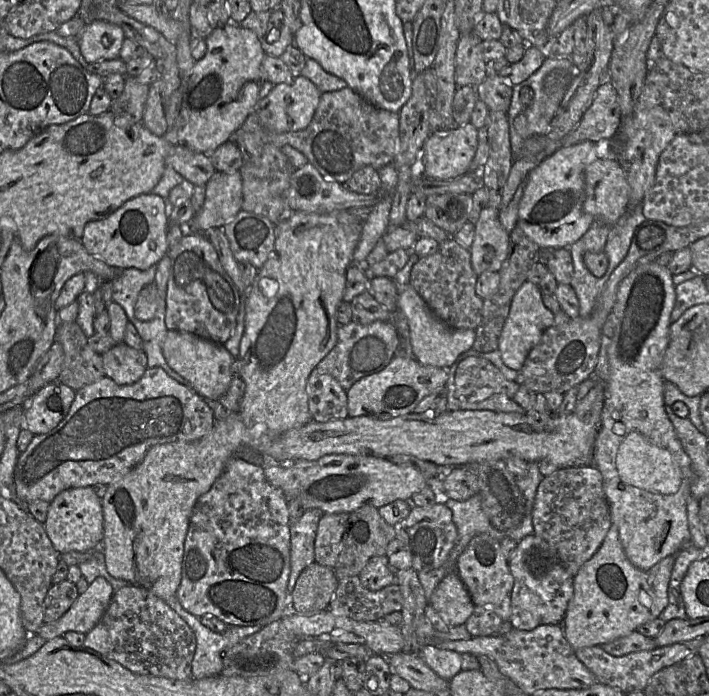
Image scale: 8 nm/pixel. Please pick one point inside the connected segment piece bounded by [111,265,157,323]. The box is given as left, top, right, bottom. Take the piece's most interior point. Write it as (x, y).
(126, 286)

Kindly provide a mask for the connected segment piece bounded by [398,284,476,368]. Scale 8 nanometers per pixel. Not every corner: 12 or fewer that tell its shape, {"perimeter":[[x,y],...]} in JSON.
{"perimeter":[[410,285],[398,308],[414,358],[451,367],[473,347],[474,329],[440,320]]}

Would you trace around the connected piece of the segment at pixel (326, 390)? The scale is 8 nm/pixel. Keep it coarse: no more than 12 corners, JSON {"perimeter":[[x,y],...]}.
{"perimeter":[[315,368],[306,393],[312,420],[348,417],[346,391]]}

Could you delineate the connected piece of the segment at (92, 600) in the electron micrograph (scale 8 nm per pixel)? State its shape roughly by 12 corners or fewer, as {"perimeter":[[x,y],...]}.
{"perimeter":[[97,577],[57,621],[36,635],[48,641],[88,633],[103,616],[112,586]]}

